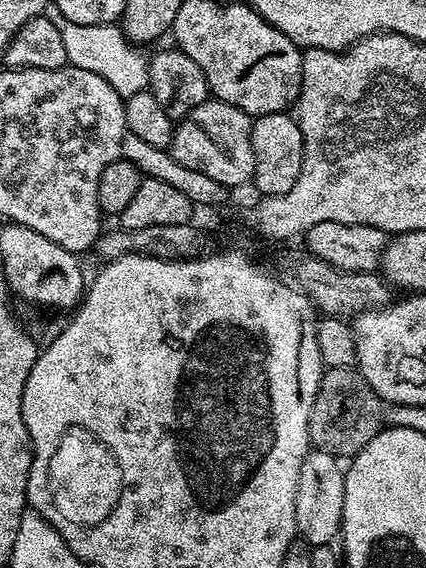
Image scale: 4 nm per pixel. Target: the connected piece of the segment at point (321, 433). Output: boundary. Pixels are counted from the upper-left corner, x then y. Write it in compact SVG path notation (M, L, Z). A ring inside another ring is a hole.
M328 368L322 373L309 417L309 441L316 449L338 456L358 454L383 428L383 403L356 368Z

